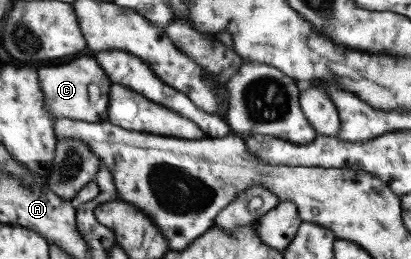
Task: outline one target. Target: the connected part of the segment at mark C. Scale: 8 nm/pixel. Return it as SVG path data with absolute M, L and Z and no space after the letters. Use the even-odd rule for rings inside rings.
M89 54L89 57L73 59L65 65L41 67L41 69L37 69L36 75L40 90L43 93L45 108L53 118L71 119L86 123L107 121L107 91L109 91L111 83L91 54ZM89 85L95 85L99 89L99 97L97 97L95 103L91 103L87 95Z

